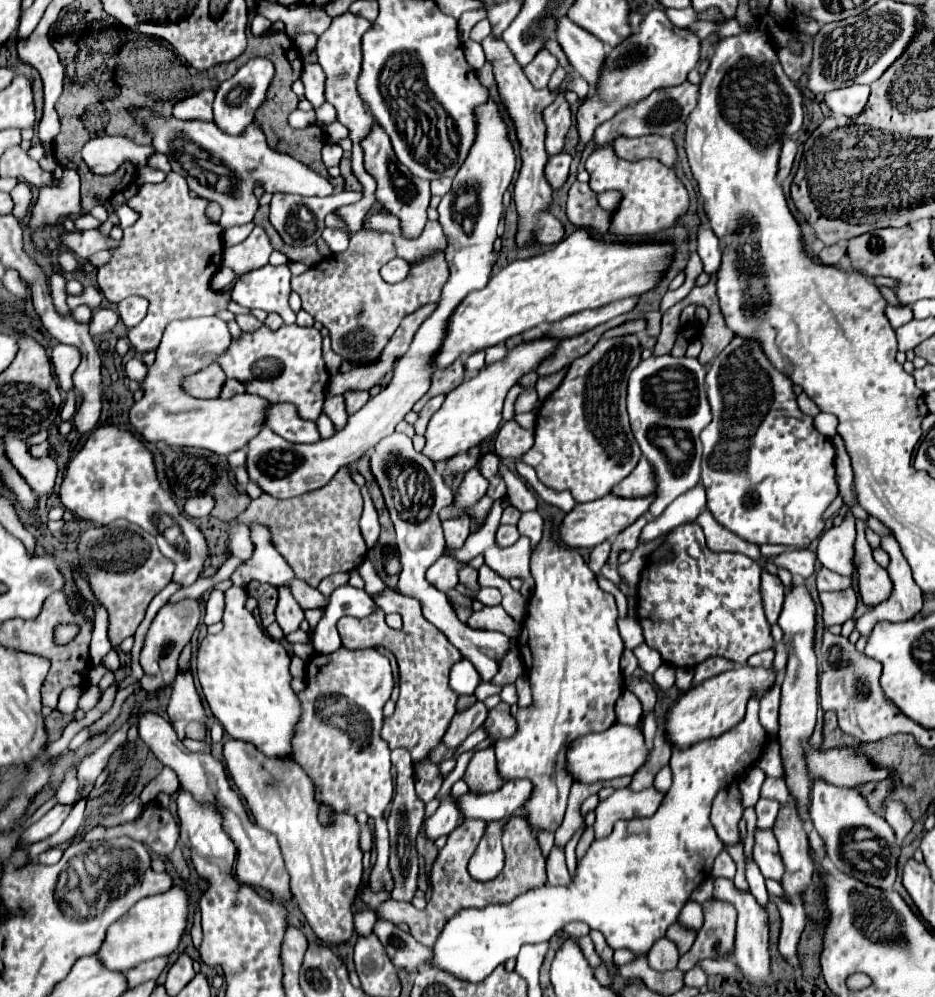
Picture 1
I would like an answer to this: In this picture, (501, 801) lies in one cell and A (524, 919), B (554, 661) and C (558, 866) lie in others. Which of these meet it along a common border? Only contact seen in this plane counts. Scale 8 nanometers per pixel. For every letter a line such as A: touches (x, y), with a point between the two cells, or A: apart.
A: apart
B: touches (528, 792)
C: apart

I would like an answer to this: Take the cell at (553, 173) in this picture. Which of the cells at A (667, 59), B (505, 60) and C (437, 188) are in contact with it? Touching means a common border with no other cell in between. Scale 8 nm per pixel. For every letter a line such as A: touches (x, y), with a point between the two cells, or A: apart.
A: touches (569, 166)
B: touches (545, 174)
C: apart

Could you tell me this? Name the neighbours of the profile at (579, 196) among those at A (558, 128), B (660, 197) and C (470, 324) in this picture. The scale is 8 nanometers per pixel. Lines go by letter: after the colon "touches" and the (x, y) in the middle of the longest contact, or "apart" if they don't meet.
A: apart
B: touches (609, 221)
C: touches (582, 227)

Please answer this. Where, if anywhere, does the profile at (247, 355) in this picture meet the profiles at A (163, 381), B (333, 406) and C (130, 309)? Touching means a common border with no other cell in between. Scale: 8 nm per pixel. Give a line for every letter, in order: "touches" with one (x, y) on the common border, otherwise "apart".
A: touches (258, 395)
B: touches (322, 404)
C: apart

